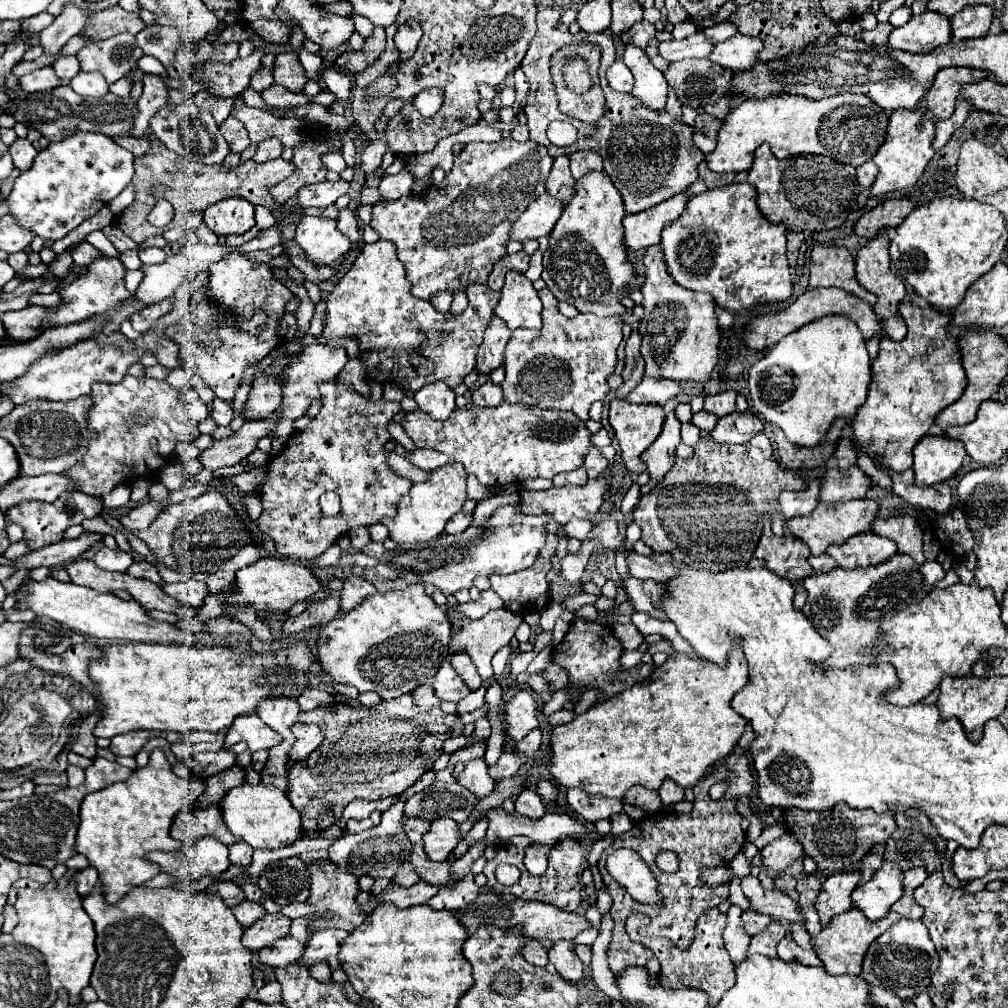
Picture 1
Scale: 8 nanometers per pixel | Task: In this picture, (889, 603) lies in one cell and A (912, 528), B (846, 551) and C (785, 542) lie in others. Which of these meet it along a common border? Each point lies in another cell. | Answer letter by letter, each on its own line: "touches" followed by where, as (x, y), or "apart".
A: touches (913, 558)
B: touches (869, 565)
C: touches (806, 591)

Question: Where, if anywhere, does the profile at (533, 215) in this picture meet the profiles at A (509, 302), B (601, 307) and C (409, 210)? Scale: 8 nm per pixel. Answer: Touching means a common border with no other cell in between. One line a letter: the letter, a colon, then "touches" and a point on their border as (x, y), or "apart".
A: apart
B: touches (556, 221)
C: touches (522, 213)

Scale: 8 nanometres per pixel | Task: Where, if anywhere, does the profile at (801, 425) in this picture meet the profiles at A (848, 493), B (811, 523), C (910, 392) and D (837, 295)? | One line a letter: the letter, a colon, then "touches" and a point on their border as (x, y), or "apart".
A: apart
B: apart
C: touches (866, 391)
D: touches (823, 317)

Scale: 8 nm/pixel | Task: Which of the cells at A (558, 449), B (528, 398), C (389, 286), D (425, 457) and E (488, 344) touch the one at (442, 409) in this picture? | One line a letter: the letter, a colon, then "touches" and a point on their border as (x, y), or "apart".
A: touches (434, 418)
B: apart
C: touches (433, 383)
D: apart
E: apart

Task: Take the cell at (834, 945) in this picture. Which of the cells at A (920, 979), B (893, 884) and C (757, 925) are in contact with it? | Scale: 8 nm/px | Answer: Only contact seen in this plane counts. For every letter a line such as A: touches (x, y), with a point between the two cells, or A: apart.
A: touches (873, 941)
B: touches (867, 917)
C: apart

